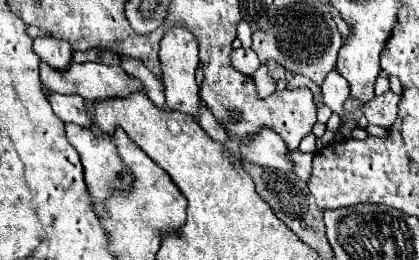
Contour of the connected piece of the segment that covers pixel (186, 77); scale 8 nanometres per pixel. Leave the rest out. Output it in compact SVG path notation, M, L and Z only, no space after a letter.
M173 25L171 29L165 31L161 39L161 49L159 49L159 59L161 59L161 69L163 69L163 85L165 85L165 97L167 97L167 107L171 111L183 111L187 115L197 115L199 109L199 87L195 83L195 71L199 67L199 49L197 49L197 37L183 25Z

